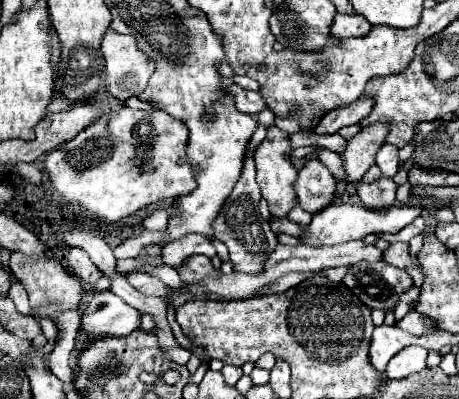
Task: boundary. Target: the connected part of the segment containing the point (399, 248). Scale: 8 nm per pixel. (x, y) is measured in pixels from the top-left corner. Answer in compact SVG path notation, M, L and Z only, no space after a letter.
M392 243L386 251L384 251L384 261L394 265L394 267L400 267L404 269L406 265L412 263L410 255L408 255L408 243Z

